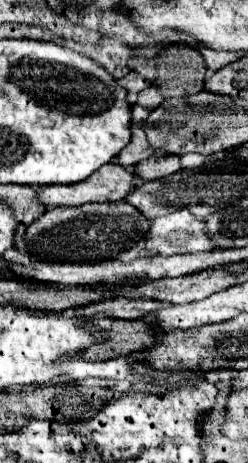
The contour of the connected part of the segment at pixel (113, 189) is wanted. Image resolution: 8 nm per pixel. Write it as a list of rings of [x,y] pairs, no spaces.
[[[105,164],[89,180],[77,184],[45,186],[39,192],[41,204],[53,206],[83,206],[87,202],[121,202],[137,186],[137,176],[123,166]]]

